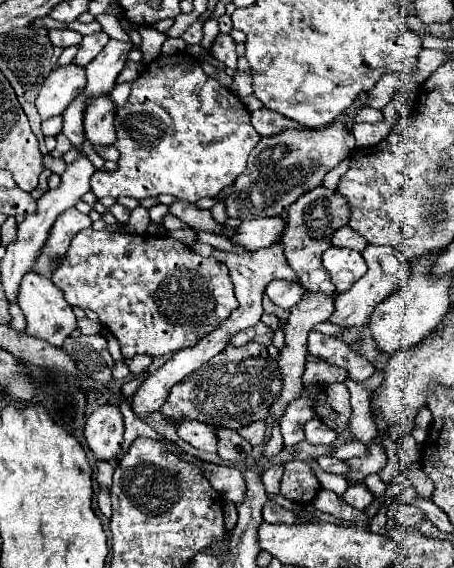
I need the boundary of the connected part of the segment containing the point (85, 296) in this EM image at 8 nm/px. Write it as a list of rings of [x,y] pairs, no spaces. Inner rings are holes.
[[[87,228],[71,240],[69,252],[53,274],[53,284],[63,290],[63,296],[71,306],[79,306],[83,310],[89,308],[99,316],[99,322],[107,326],[119,340],[123,358],[133,358],[137,354],[157,358],[169,352],[191,348],[205,334],[217,330],[225,316],[229,316],[239,306],[227,266],[219,264],[211,256],[203,258],[195,254],[179,240],[153,234],[123,234],[107,230],[97,232]]]

